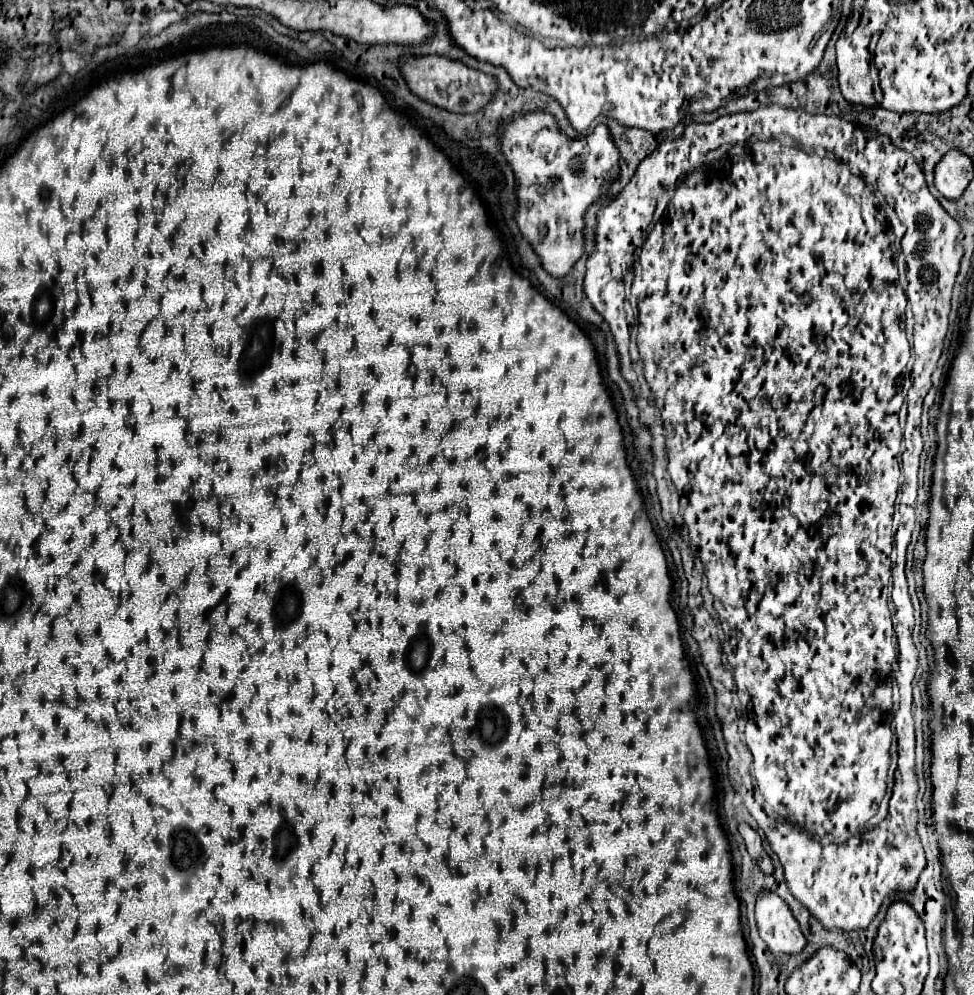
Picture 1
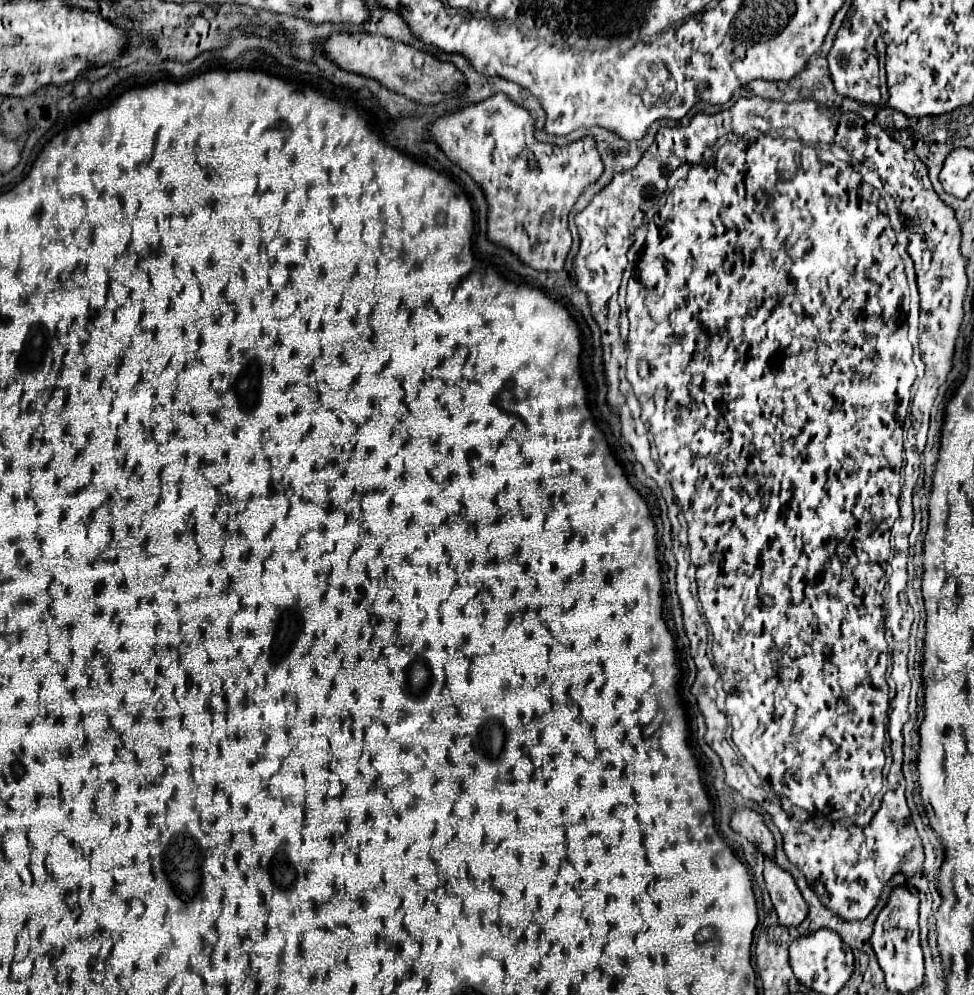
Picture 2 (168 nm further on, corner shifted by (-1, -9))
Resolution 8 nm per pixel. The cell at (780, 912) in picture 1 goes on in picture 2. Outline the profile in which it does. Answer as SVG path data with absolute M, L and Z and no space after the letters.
M764 860L766 892L778 914L778 924L784 928L800 926L808 916L808 904L802 898L794 878L784 872L774 860Z

